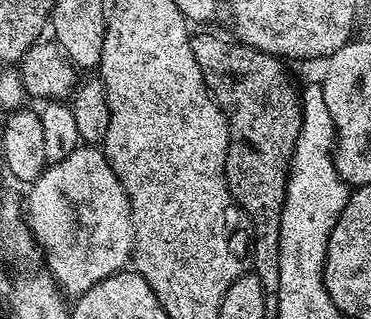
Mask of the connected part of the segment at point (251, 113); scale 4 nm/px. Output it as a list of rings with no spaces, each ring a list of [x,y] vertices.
[[[194,33],[189,43],[195,64],[199,64],[210,94],[217,99],[225,119],[229,121],[225,179],[234,203],[244,213],[246,210],[253,221],[253,234],[257,239],[251,248],[252,273],[259,276],[266,292],[275,292],[279,288],[279,224],[285,203],[285,189],[289,183],[289,162],[293,159],[293,149],[301,128],[301,96],[299,86],[289,79],[289,74],[285,71],[286,63],[277,55],[242,46],[237,40],[232,41],[224,42],[213,34]]]

